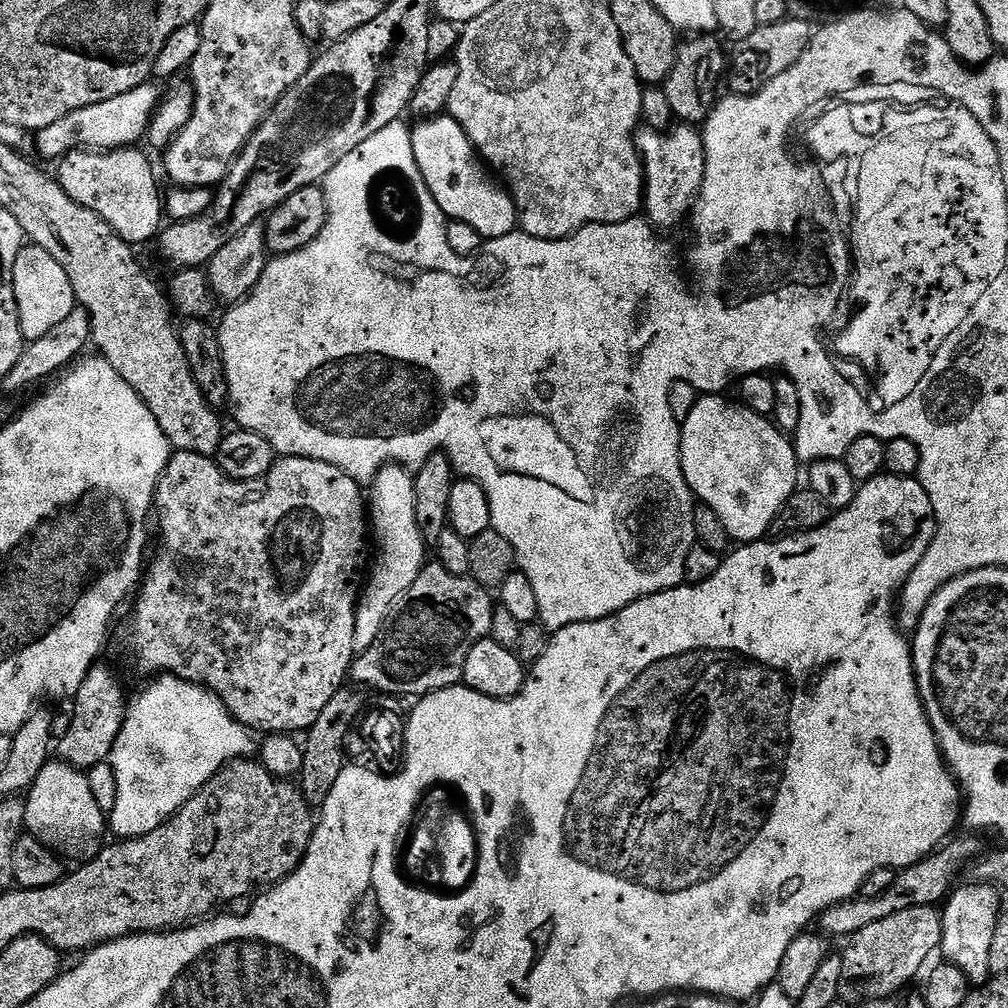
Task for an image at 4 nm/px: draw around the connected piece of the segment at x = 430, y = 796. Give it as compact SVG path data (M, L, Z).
M428 780L428 784L420 784L420 792L416 792L416 800L412 800L412 812L404 816L404 828L430 828L430 836L396 836L396 852L392 852L392 868L396 868L396 880L404 884L404 888L412 888L412 892L424 892L424 896L436 896L436 900L460 900L464 892L472 892L472 884L476 884L476 876L480 876L480 828L476 828L476 812L472 812L472 800L468 800L468 792L456 784L456 780Z

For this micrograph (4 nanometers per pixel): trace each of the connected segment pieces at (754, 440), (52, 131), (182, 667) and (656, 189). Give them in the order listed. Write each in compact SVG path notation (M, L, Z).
M704 394L697 399L690 418L682 421L680 430L680 461L692 495L703 507L718 514L729 537L736 542L765 539L775 525L776 516L798 491L796 479L801 479L802 464L796 459L793 441L776 427L769 417L754 414L739 403L727 404L720 394Z
M143 84L126 94L118 94L118 98L110 98L106 102L86 106L82 110L74 110L66 114L66 118L58 118L54 126L46 126L35 133L35 151L56 162L69 156L71 152L115 150L139 145L147 137L148 123L155 116L162 99L162 92L159 92L154 84Z
M173 451L168 457L168 465L156 487L154 524L155 527L156 524L160 527L160 553L158 553L153 560L151 557L150 563L147 565L144 573L144 579L134 596L134 604L136 600L136 617L132 620L132 652L136 655L137 666L144 672L156 672L152 674L177 676L180 680L188 680L192 684L198 684L201 688L208 689L208 691L213 692L214 695L224 703L224 708L241 724L241 726L243 726L243 728L247 728L253 733L307 733L308 729L314 726L314 722L318 722L318 714L324 709L326 702L330 702L330 698L334 698L334 694L338 694L341 688L345 687L346 681L350 676L352 661L355 660L358 655L356 647L354 646L354 622L356 621L356 606L362 591L362 577L366 572L364 543L367 545L370 540L370 525L366 519L366 496L365 493L362 494L360 492L363 492L361 485L357 484L354 478L350 478L350 474L338 470L338 466L330 466L330 462L318 462L317 460L302 458L301 456L286 456L277 459L275 466L262 478L258 478L257 480L232 480L226 474L222 474L222 470L218 467L213 457L194 454L193 452Z
M676 126L667 134L645 127L636 133L636 149L644 163L642 212L648 223L656 230L676 228L683 220L685 223L704 184L706 154L703 135L692 126Z

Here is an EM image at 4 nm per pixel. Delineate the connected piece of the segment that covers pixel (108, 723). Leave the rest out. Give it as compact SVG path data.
M94 666L86 674L82 686L71 701L72 721L66 738L58 745L59 759L71 768L87 770L105 763L112 755L112 747L124 725L126 696L120 680L108 668Z

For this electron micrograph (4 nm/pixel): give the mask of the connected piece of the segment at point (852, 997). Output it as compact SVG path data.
M914 906L914 910L901 910L901 912L898 914L890 914L890 918L882 918L882 922L873 922L873 924L871 926L866 926L862 930L858 930L858 934L854 934L847 941L848 949L846 949L846 950L843 949L843 952L842 952L842 982L844 983L844 985L840 987L840 1000L843 1001L843 1003L846 1002L848 1004L864 1004L865 1003L864 1005L867 1005L869 1002L871 1002L873 1000L886 1000L886 999L895 997L895 995L894 995L895 992L902 991L903 988L906 987L907 984L910 983L911 980L914 979L915 976L918 975L920 971L922 971L921 973L923 973L925 971L924 963L926 963L927 960L930 959L932 955L934 957L937 955L938 949L940 947L941 938L942 938L942 922L940 921L940 912L937 911L937 909L935 907L927 908L926 906Z

